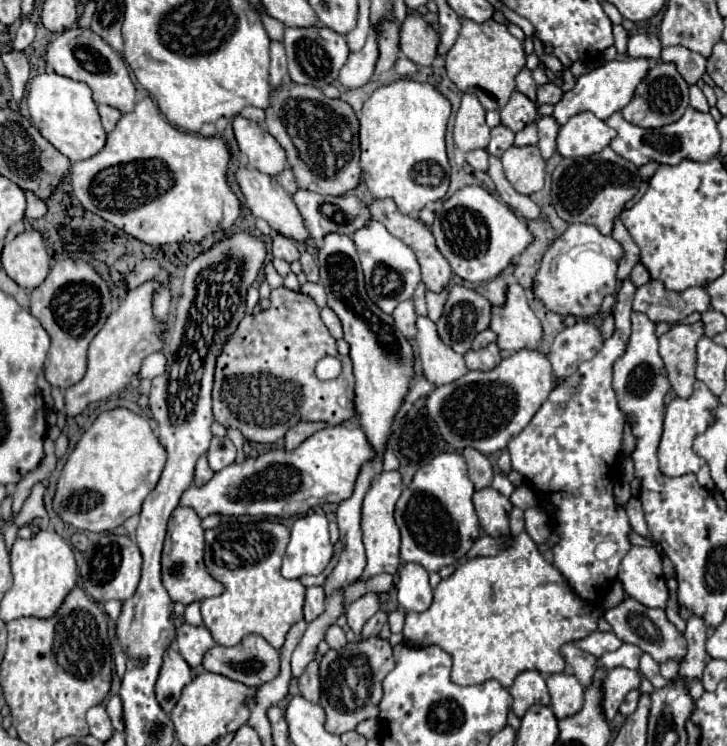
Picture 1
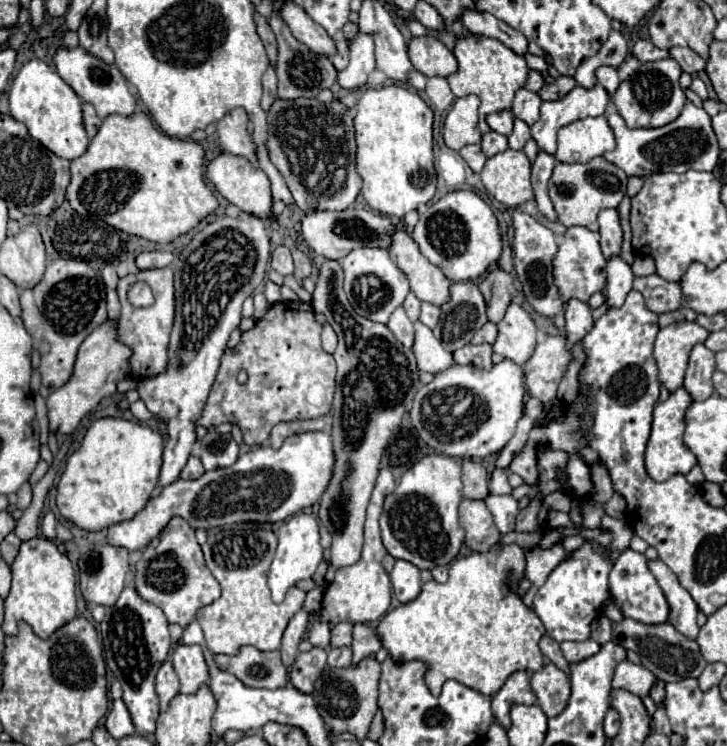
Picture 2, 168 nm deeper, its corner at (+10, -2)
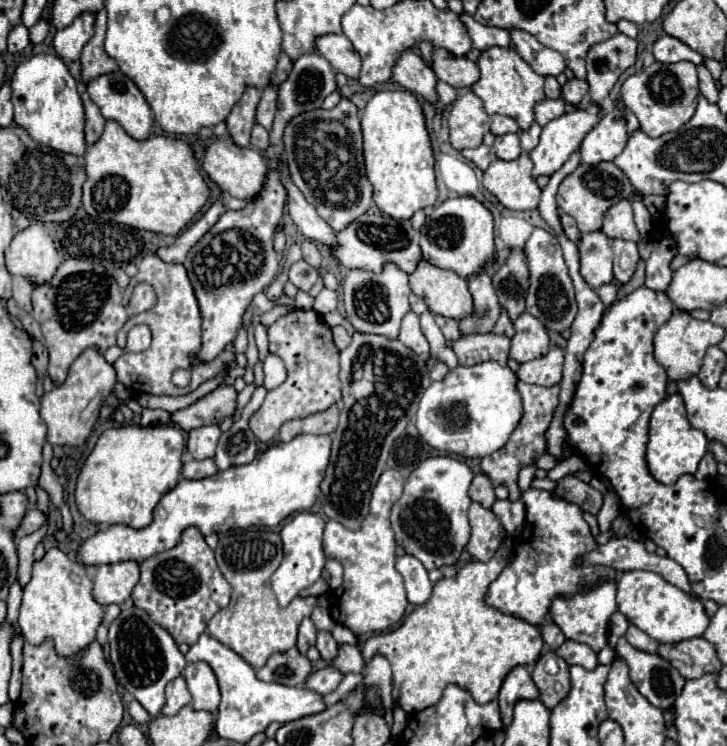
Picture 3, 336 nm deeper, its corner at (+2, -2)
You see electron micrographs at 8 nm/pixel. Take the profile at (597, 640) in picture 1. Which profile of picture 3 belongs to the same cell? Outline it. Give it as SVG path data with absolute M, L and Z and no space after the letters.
M566 641L556 653L568 665L580 665L584 669L594 669L598 665L598 655L592 651L592 647L578 641Z

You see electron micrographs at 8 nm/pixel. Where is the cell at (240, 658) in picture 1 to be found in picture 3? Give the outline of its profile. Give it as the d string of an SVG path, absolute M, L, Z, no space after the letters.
M292 647L284 653L274 653L266 661L266 665L256 671L256 675L262 681L274 681L282 685L304 685L310 669L310 661L300 655L296 647Z

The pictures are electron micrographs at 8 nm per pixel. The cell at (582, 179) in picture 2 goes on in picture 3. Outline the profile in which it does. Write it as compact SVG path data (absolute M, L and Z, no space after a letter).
M602 161L598 165L586 165L580 163L562 183L556 195L558 207L572 215L576 219L576 225L580 233L590 233L590 231L600 231L602 229L602 217L604 213L616 205L622 199L628 199L632 195L632 183L626 177L622 169L618 169L612 161Z

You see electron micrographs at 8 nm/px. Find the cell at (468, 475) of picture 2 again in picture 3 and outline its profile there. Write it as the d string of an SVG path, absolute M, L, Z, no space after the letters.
M484 473L474 475L472 485L470 485L470 499L480 503L486 509L492 507L492 503L496 501L496 495L494 495L494 485L488 479L488 475L484 475Z

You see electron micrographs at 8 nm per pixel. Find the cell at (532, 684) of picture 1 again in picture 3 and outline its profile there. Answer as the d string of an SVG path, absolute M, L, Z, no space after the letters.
M514 667L504 679L498 695L504 725L508 727L512 723L512 709L518 701L532 701L532 699L538 699L538 689L532 681L528 667Z

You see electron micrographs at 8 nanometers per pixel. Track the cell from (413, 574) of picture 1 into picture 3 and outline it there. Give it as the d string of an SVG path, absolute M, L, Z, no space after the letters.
M404 555L396 559L396 569L404 577L408 601L412 605L424 605L432 593L432 583L424 565L414 555Z

